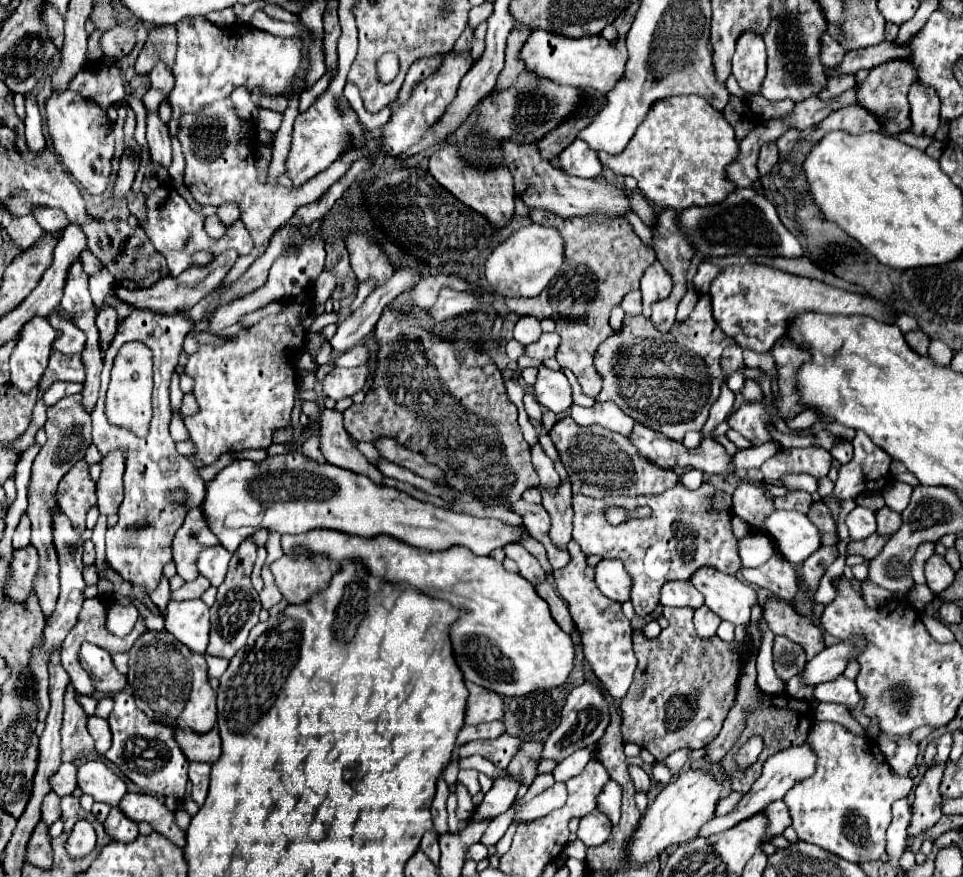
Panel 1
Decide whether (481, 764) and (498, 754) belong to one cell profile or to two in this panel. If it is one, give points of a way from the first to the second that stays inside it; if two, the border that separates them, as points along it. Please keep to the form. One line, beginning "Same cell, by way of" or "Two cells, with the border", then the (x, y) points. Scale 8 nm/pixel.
Two cells, with the border (461, 758), (467, 758), (473, 755), (485, 756), (489, 761), (491, 761), (491, 763), (494, 763), (496, 766), (499, 766), (500, 768), (506, 770)

